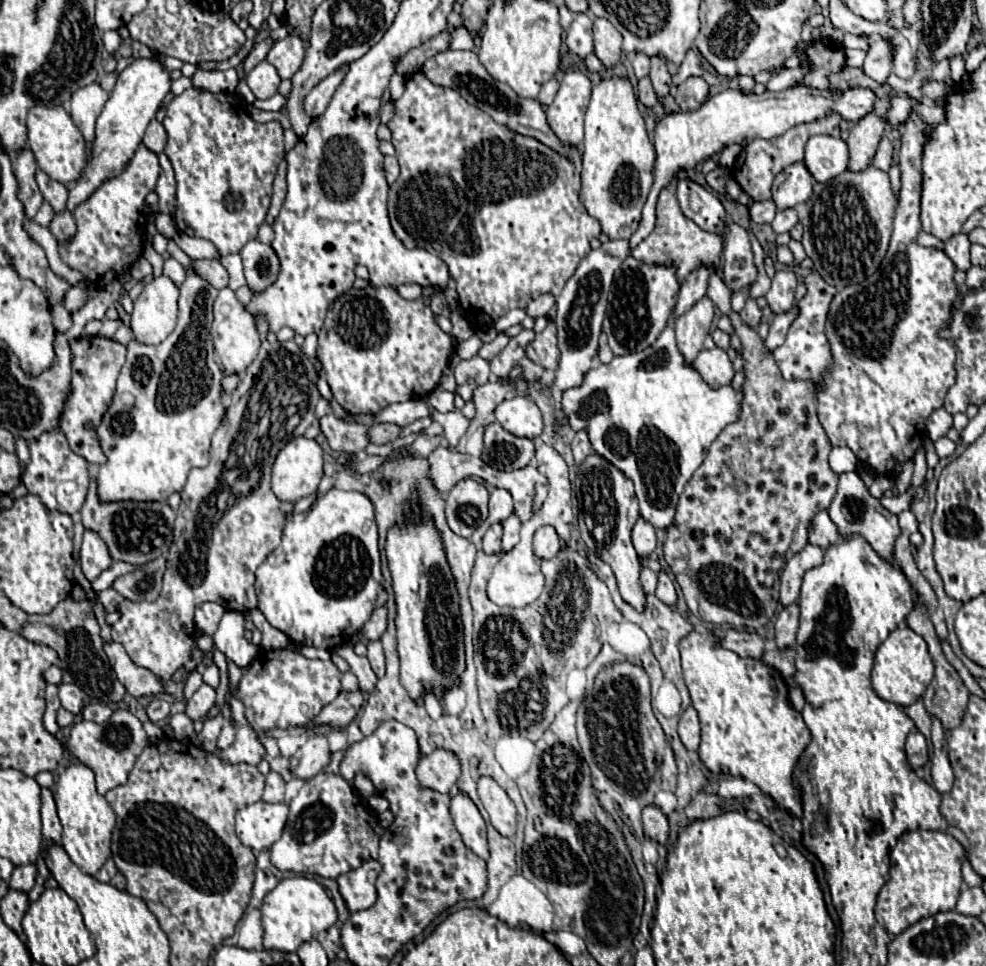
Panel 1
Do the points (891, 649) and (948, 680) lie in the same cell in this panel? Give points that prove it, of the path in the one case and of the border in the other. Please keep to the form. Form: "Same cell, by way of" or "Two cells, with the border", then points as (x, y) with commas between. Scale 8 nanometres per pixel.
Two cells, with the border (906, 624), (927, 642), (930, 658), (934, 663), (934, 679), (930, 682), (922, 698)

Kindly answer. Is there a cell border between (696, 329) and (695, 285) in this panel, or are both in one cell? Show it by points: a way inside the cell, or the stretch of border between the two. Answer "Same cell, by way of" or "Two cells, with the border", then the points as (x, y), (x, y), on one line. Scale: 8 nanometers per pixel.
Two cells, with the border (672, 320), (688, 312), (690, 308), (694, 307), (694, 304), (697, 304), (706, 296)

